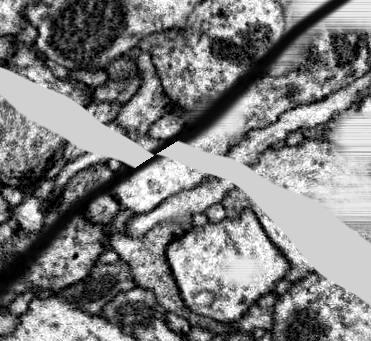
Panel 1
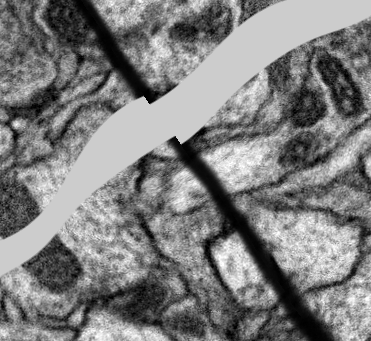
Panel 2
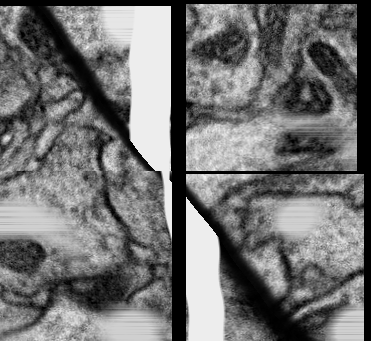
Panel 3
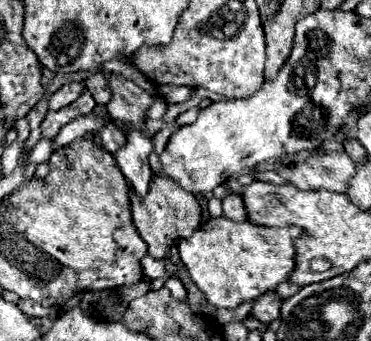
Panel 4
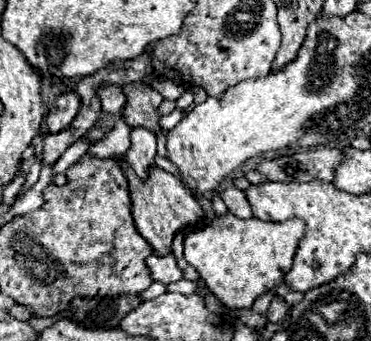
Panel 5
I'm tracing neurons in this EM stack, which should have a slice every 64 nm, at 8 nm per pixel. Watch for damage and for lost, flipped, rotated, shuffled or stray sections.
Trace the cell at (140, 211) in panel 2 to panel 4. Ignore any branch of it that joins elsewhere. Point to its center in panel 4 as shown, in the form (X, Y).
(135, 164)

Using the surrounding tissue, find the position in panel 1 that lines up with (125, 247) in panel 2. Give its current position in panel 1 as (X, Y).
(82, 247)

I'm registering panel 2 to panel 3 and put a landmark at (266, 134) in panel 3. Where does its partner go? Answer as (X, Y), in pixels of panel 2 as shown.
(274, 145)

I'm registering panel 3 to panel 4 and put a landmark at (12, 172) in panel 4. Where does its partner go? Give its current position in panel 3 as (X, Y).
(3, 169)

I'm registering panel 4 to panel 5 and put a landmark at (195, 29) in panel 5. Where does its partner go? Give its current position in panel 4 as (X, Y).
(182, 29)

